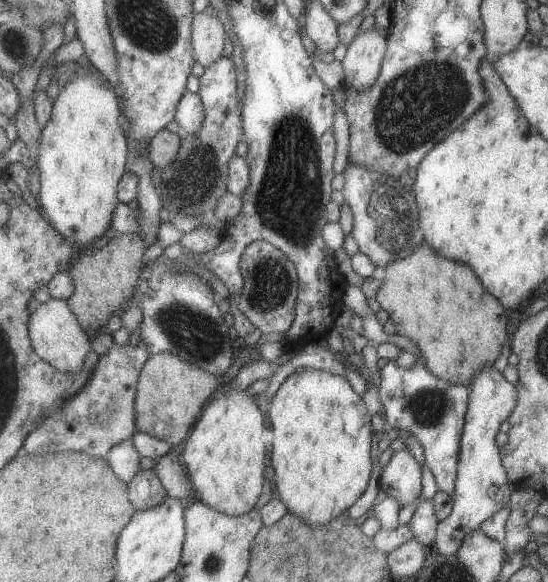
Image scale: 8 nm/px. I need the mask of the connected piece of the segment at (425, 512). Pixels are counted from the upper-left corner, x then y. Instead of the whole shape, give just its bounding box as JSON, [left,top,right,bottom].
[408,499,438,550]

